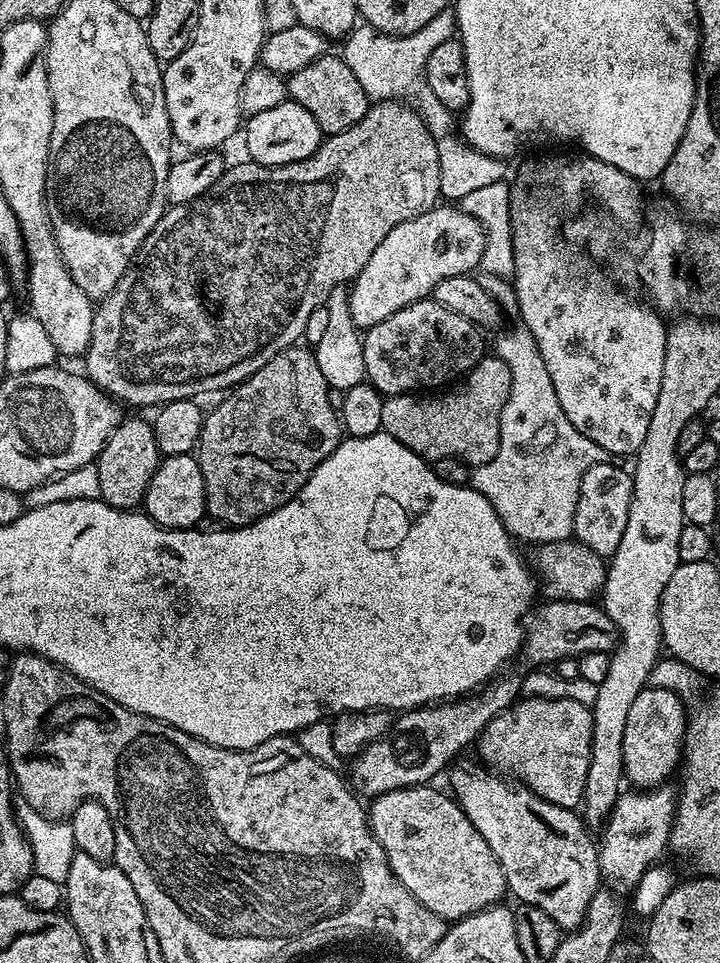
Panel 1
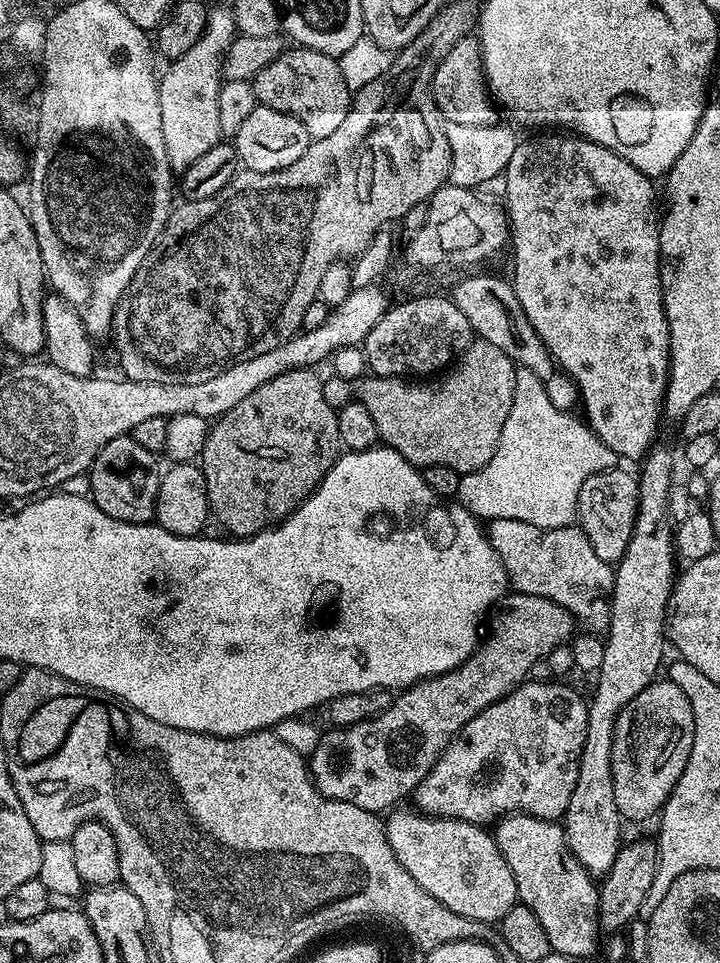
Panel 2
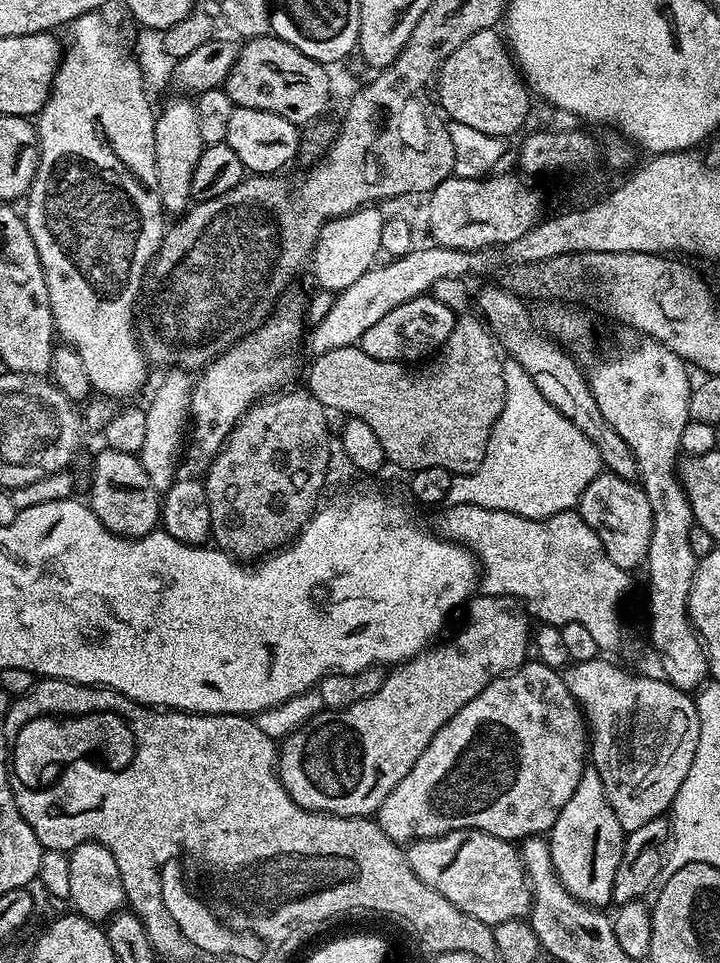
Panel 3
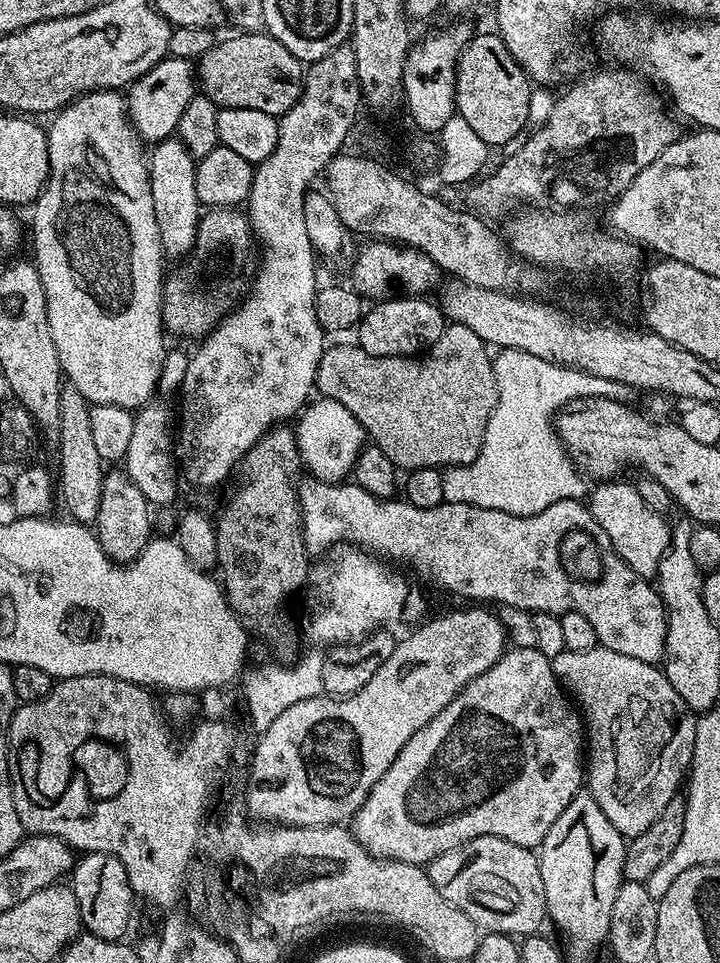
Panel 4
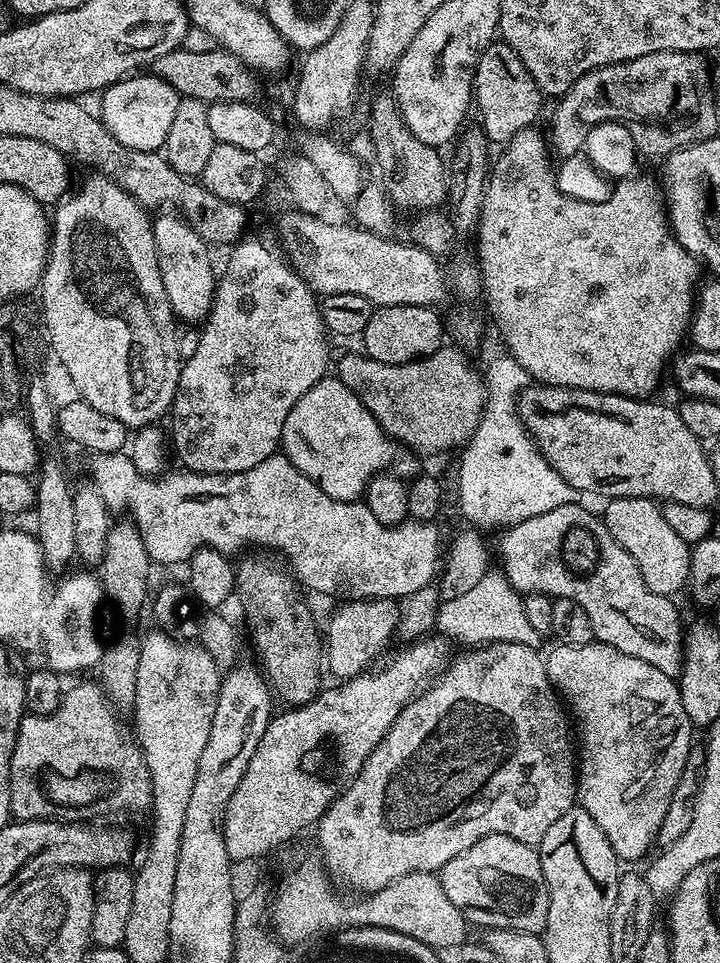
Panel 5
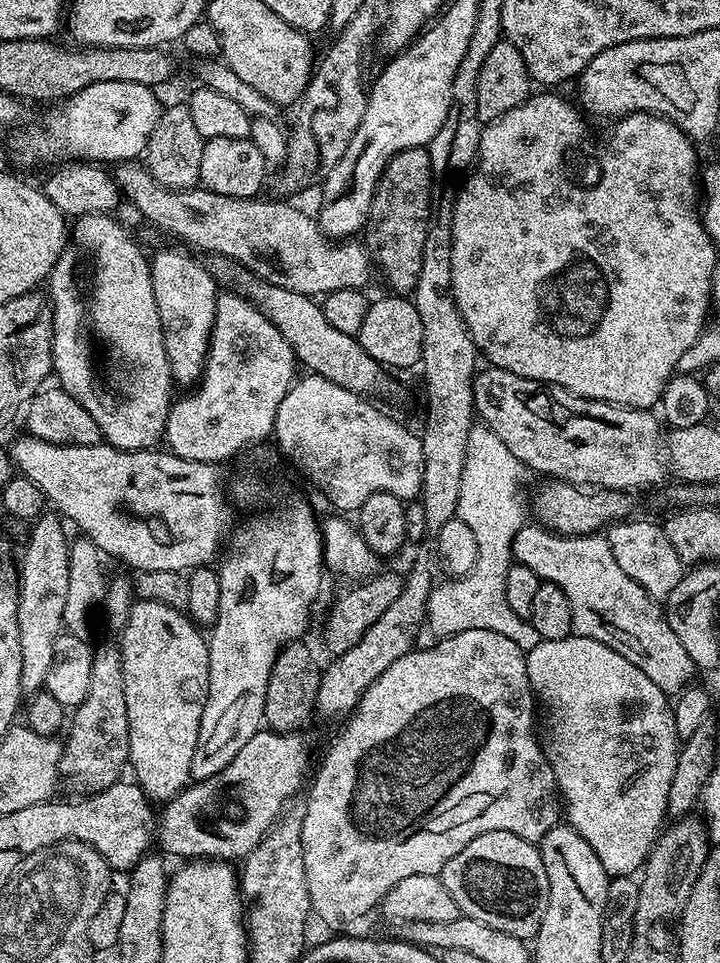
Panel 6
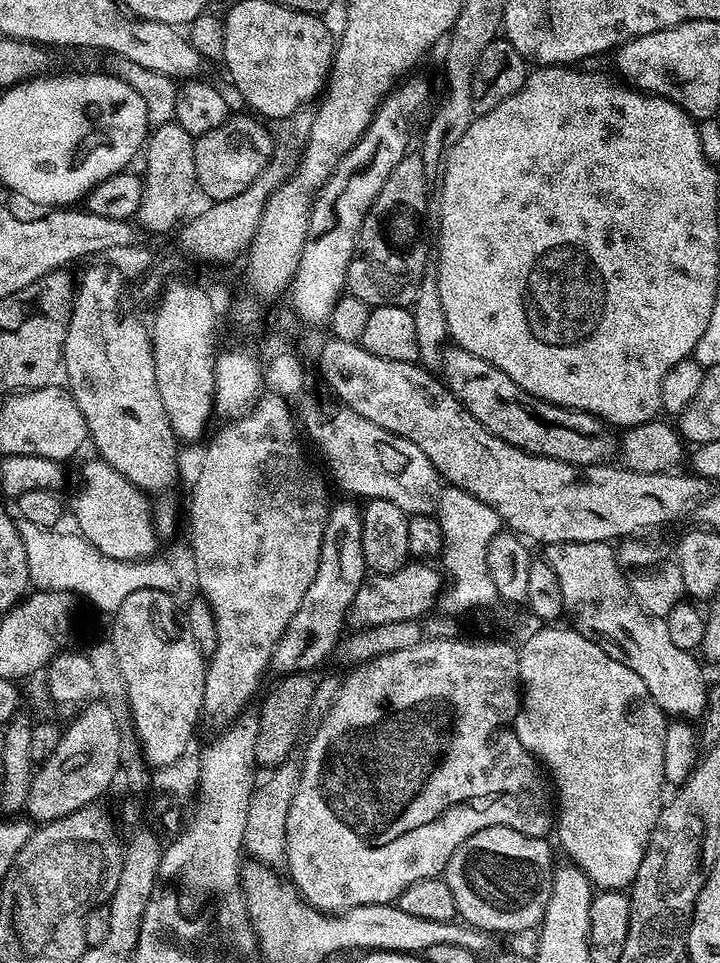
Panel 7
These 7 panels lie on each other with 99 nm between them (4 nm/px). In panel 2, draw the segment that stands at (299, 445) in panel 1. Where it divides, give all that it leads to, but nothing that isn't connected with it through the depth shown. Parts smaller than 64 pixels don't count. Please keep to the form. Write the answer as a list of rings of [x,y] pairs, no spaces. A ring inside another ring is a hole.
[[[287,368],[285,372],[278,374],[276,378],[270,378],[270,382],[258,386],[258,390],[254,390],[254,394],[246,394],[246,398],[242,398],[242,402],[238,402],[238,406],[234,406],[230,410],[226,410],[226,414],[216,417],[214,423],[209,427],[208,436],[205,438],[205,446],[198,457],[198,463],[202,474],[206,478],[206,494],[208,495],[208,506],[211,515],[214,517],[215,523],[217,520],[218,523],[224,524],[225,530],[228,531],[225,533],[231,534],[236,538],[243,538],[258,534],[266,528],[271,528],[274,524],[279,524],[320,485],[326,473],[340,459],[342,445],[338,434],[337,409],[332,408],[330,402],[326,402],[324,380],[316,372],[319,371],[312,368]]]

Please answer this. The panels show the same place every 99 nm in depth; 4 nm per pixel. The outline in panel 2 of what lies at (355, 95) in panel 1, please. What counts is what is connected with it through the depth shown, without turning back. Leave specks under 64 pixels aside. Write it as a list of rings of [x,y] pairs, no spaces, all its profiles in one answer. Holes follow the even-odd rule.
[[[299,46],[289,47],[280,59],[263,68],[251,85],[263,107],[298,118],[312,140],[328,137],[333,130],[338,130],[338,126],[342,126],[342,122],[346,122],[354,95],[342,78],[337,57]]]

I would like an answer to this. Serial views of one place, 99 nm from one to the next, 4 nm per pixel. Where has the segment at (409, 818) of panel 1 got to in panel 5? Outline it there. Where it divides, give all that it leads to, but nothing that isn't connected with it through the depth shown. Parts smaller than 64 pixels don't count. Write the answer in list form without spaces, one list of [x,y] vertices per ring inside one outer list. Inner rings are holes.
[[[490,834],[470,850],[450,858],[446,866],[438,873],[442,882],[442,890],[446,890],[446,898],[458,906],[469,925],[481,924],[481,929],[509,928],[519,932],[543,933],[544,923],[548,917],[548,883],[544,881],[542,874],[542,862],[540,853],[531,844],[523,844],[506,834]]]

